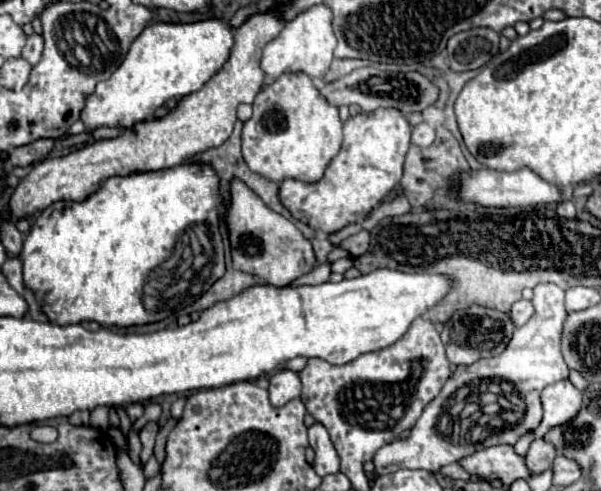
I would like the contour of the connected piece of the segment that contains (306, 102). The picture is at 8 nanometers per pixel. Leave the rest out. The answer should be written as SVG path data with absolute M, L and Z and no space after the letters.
M304 72L282 74L272 84L262 88L254 98L254 114L244 124L242 130L242 156L252 172L266 176L268 180L280 184L284 178L296 178L304 182L314 182L322 178L328 162L338 154L342 146L342 120L338 108L332 106L316 88L314 80Z

